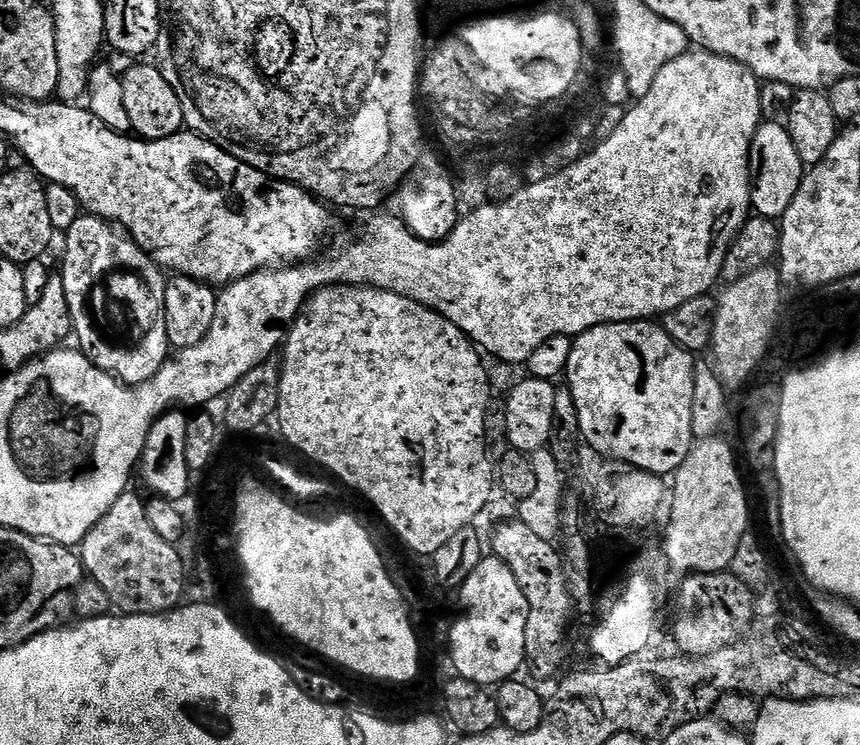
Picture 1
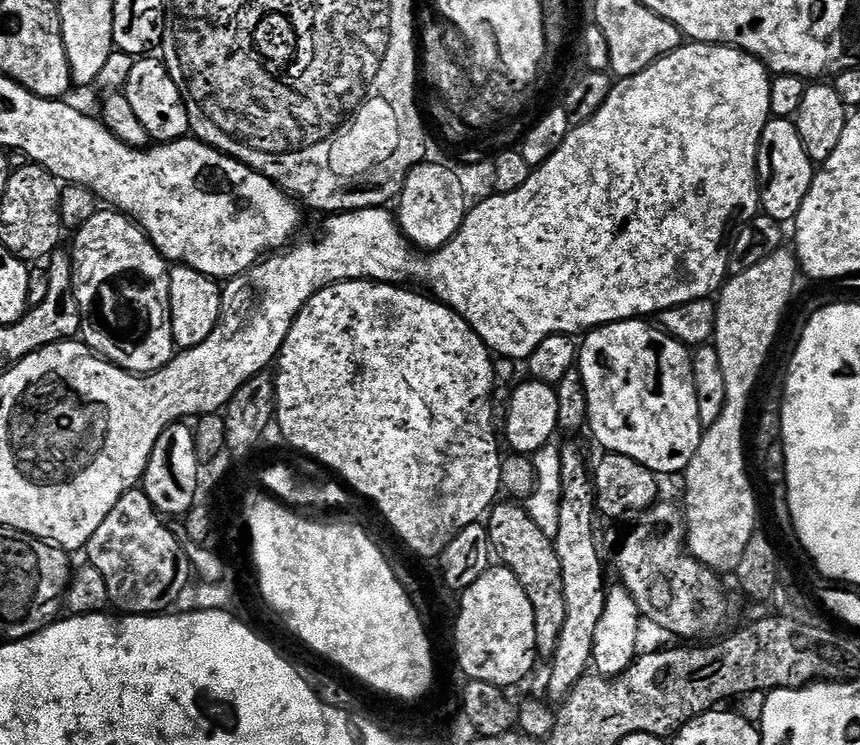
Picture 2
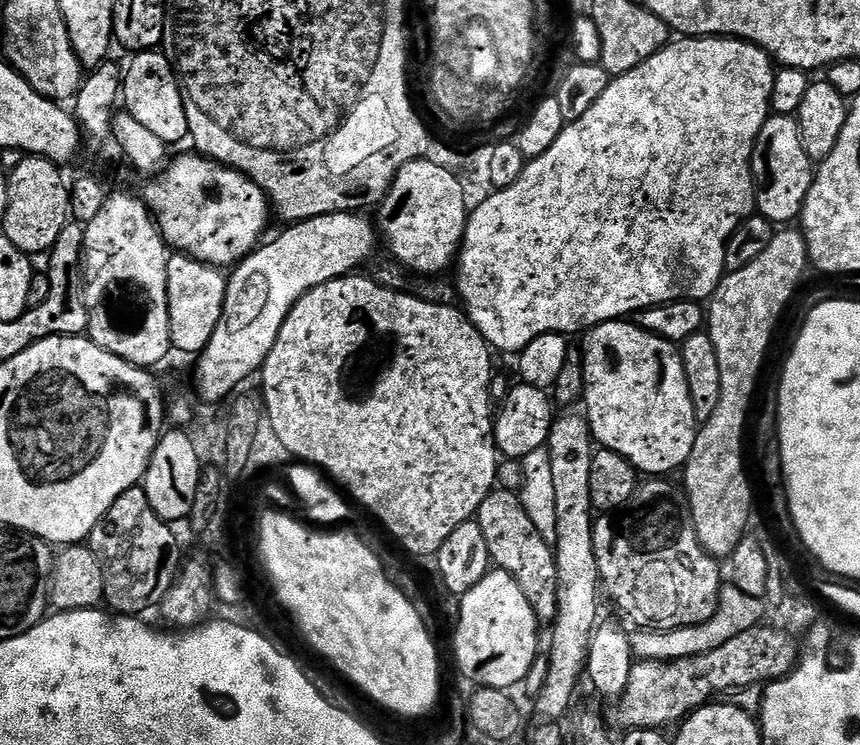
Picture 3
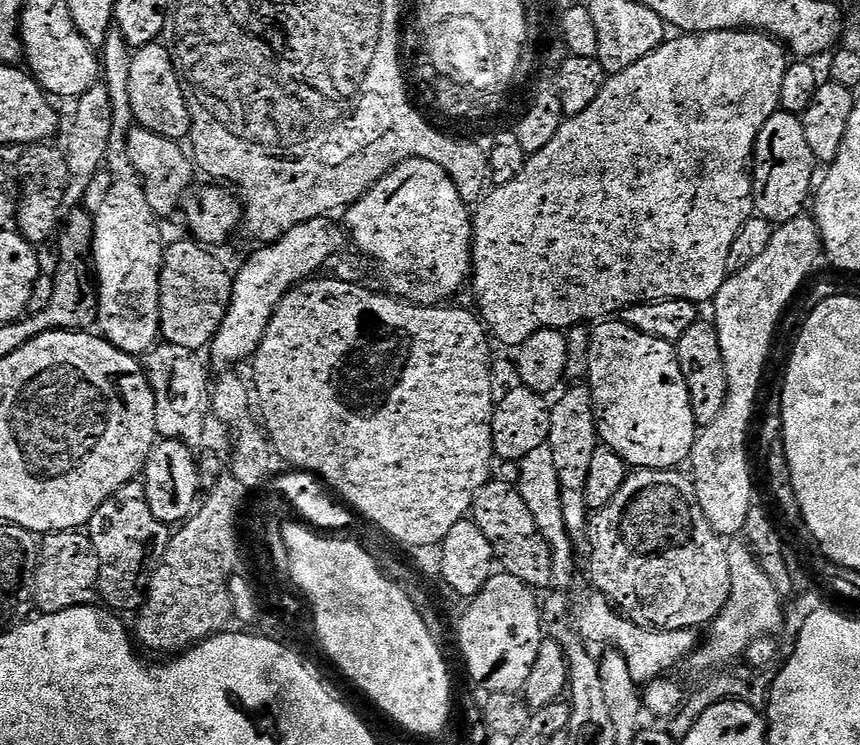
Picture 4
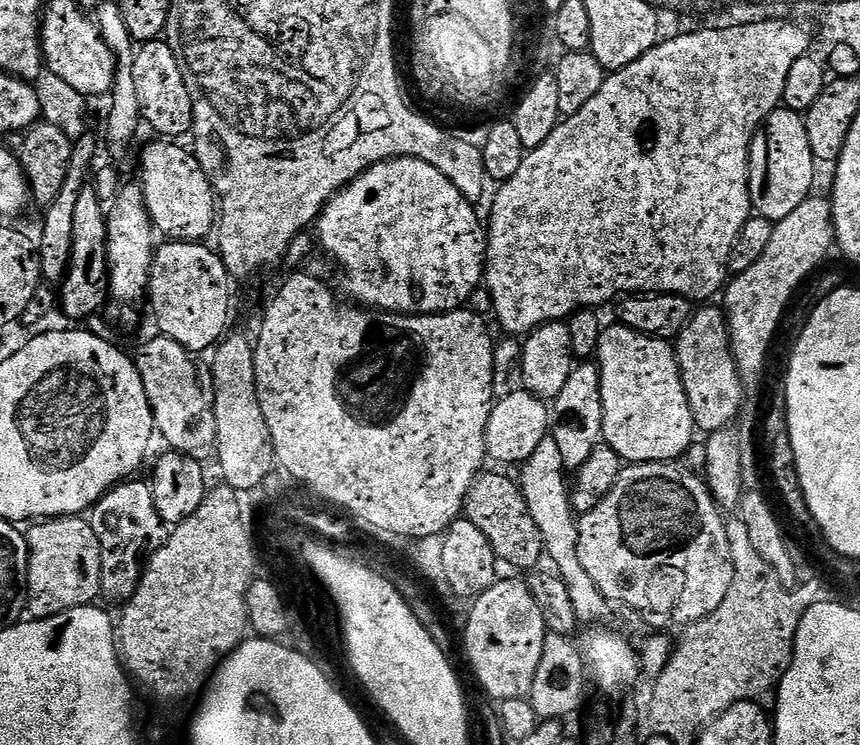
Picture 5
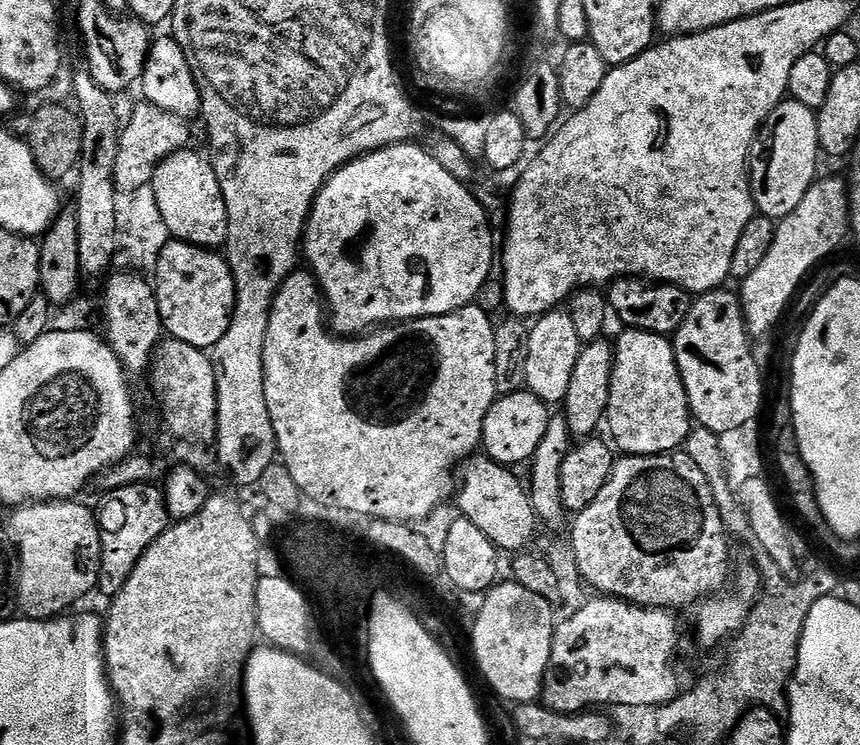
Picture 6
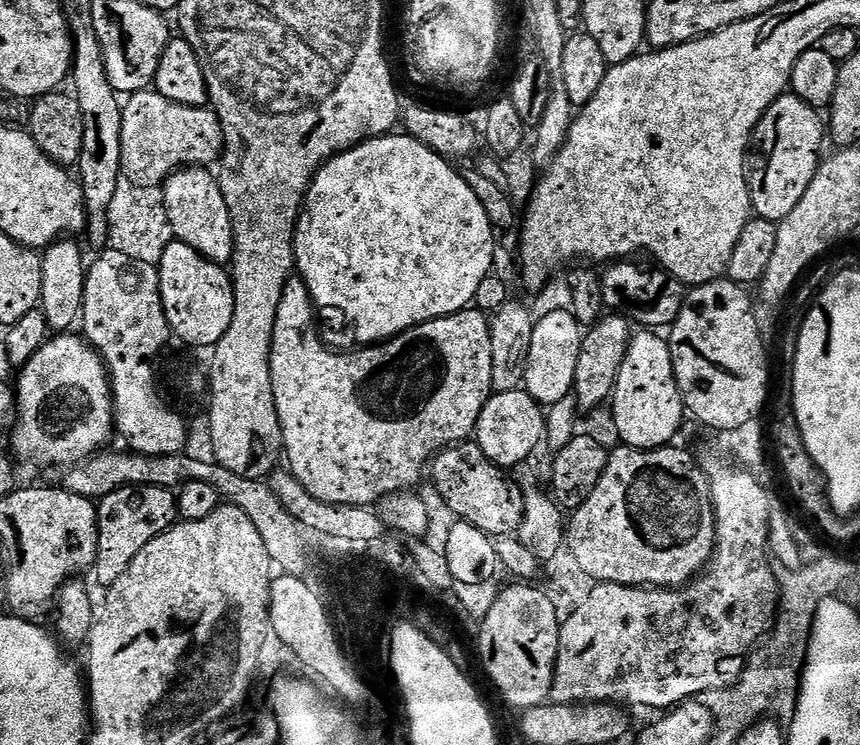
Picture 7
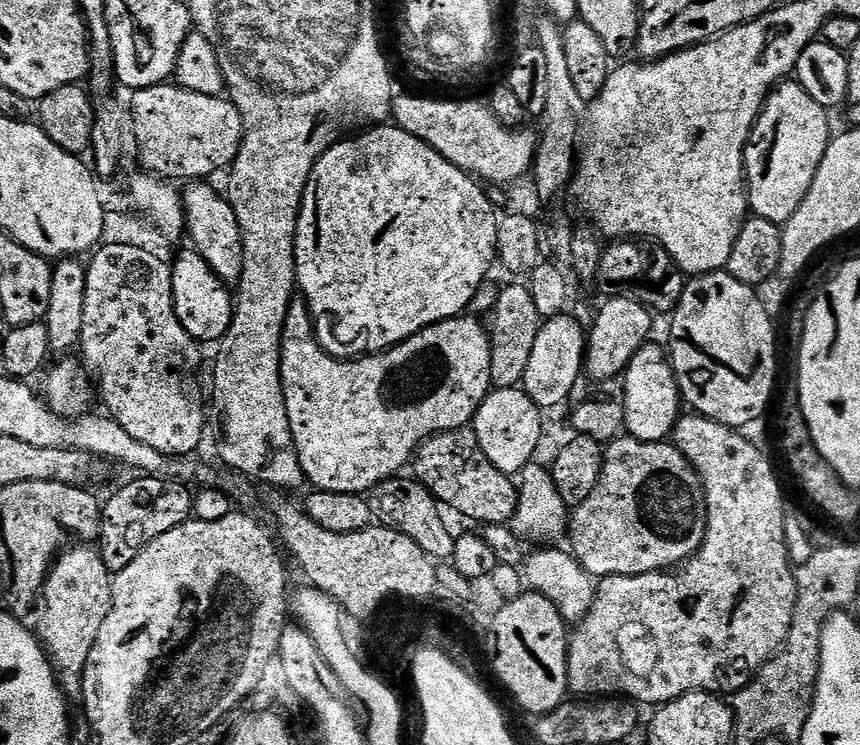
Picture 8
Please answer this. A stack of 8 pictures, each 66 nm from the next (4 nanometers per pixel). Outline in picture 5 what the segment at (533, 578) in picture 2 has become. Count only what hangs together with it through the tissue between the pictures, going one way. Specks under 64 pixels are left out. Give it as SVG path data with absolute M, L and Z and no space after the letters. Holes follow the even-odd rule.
M496 470L485 471L469 490L464 512L467 520L474 522L474 526L478 526L478 530L490 538L490 546L497 561L504 563L505 560L512 568L532 570L539 565L536 563L540 559L545 559L542 534L538 534L538 526L534 526L530 510L526 510L526 498L517 481L500 476Z

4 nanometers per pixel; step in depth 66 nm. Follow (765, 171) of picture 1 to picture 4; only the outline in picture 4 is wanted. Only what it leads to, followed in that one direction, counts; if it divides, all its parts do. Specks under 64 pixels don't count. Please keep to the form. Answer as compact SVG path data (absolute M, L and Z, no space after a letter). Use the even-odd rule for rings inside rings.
M779 110L766 122L757 136L755 157L752 161L751 173L755 211L777 226L790 222L805 211L804 203L809 203L814 192L812 175L818 169L818 162L810 150L810 142L806 142L804 121L797 113Z

